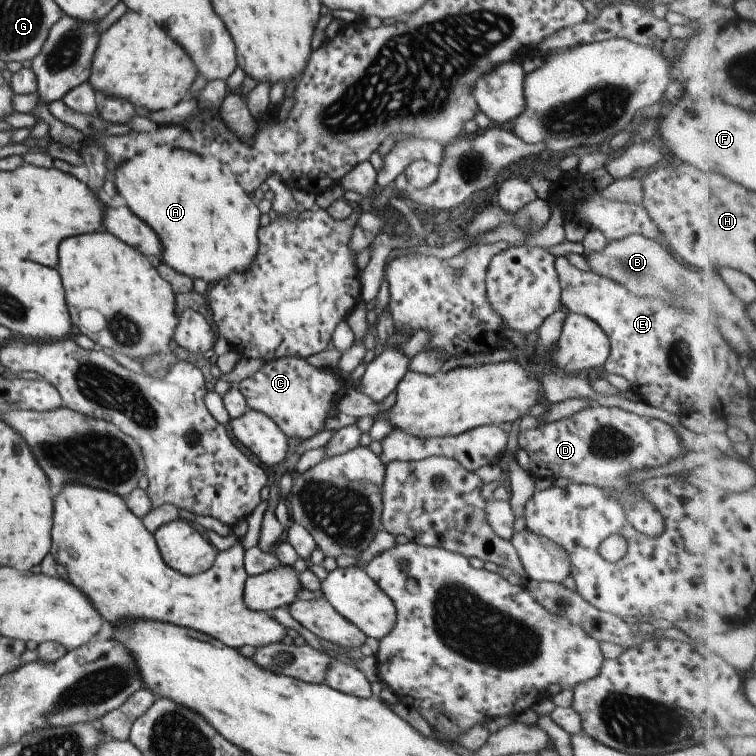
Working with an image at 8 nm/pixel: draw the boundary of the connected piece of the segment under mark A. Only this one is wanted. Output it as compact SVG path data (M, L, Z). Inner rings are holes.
M167 145L139 151L139 154L131 156L127 162L115 166L112 175L117 176L114 187L125 200L126 207L159 236L163 246L163 262L191 278L215 282L233 272L243 272L251 264L258 249L260 213L256 201L243 192L233 178L225 178L219 176L219 172L209 170L211 168L205 164L205 160L195 152Z

